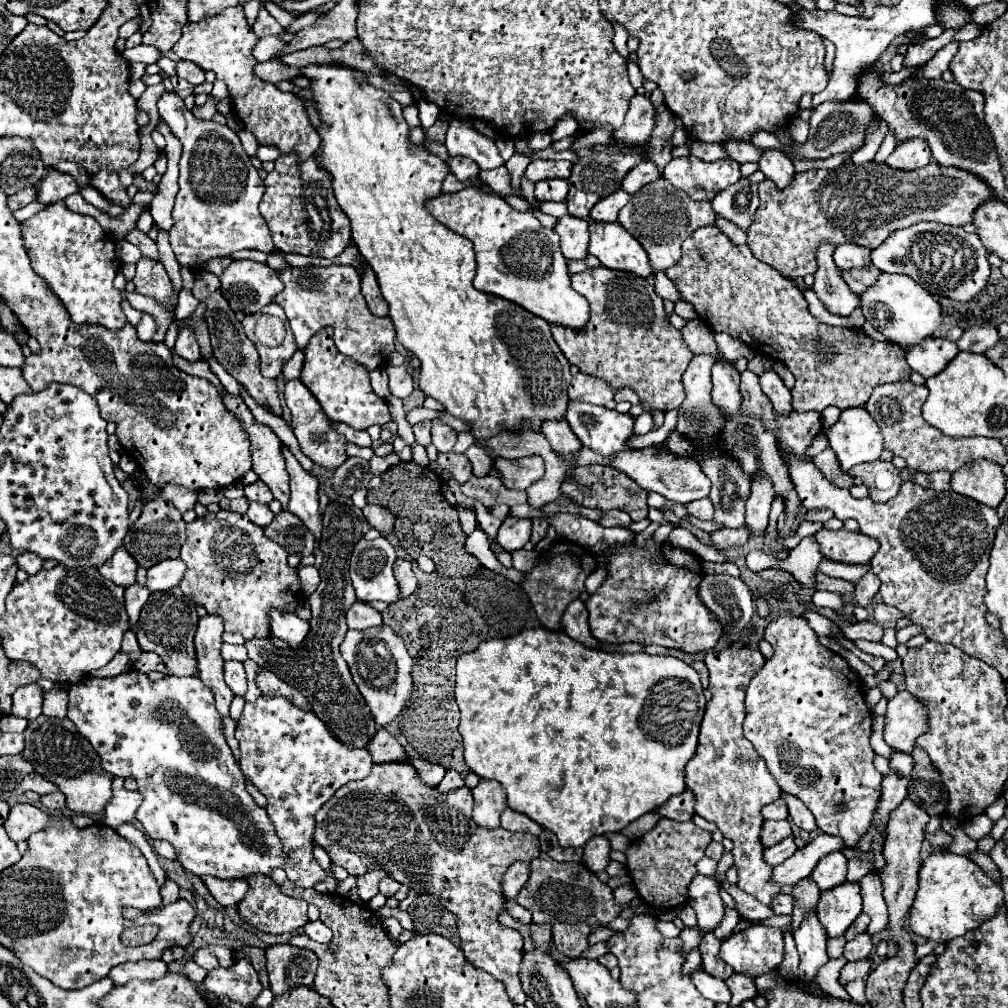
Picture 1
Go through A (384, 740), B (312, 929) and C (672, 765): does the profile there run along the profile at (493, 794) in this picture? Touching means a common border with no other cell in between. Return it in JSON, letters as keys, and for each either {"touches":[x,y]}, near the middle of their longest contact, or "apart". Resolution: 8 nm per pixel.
{"A":"apart","B":"apart","C":{"touches":[501,785]}}

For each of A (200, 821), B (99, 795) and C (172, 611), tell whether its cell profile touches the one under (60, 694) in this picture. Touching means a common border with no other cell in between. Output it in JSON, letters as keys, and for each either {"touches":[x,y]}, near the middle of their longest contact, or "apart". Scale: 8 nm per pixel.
{"A":{"touches":[68,701]},"B":{"touches":[55,717]},"C":"apart"}

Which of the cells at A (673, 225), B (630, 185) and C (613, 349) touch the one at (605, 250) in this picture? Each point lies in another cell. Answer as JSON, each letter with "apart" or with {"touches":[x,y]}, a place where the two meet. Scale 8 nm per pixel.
{"A":{"touches":[639,243]},"B":"apart","C":{"touches":[626,271]}}

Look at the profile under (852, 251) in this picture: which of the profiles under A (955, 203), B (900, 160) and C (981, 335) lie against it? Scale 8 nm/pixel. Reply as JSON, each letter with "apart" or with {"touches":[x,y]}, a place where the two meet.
{"A":{"touches":[854,243]},"B":"apart","C":"apart"}

